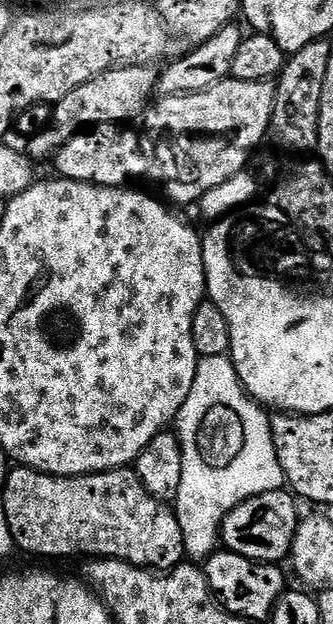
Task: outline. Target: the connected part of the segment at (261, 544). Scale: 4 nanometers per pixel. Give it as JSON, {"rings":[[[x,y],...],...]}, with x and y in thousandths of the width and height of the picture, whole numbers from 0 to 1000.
{"rings":[[[862,785],[772,792],[736,804],[724,804],[724,811],[712,811],[670,833],[664,848],[667,877],[685,885],[709,885],[751,897],[775,897],[781,904],[838,904],[859,899],[874,889],[880,862],[886,861],[886,851],[898,846],[904,832],[904,819],[898,821],[886,806],[892,806],[889,796]]]}

